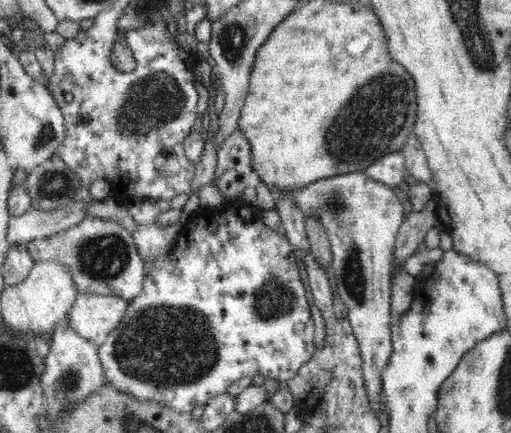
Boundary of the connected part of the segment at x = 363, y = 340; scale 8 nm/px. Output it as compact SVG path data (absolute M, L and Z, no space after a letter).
M365 171L344 173L310 183L302 188L290 190L288 196L295 201L304 212L304 218L314 216L326 228L332 252L332 269L336 278L336 289L339 297L348 308L347 322L351 324L353 333L358 340L363 359L362 369L365 388L370 399L370 406L376 416L382 417L382 371L386 369L392 355L392 324L390 301L392 279L393 251L400 226L405 222L406 215L402 203L391 187L370 179Z

